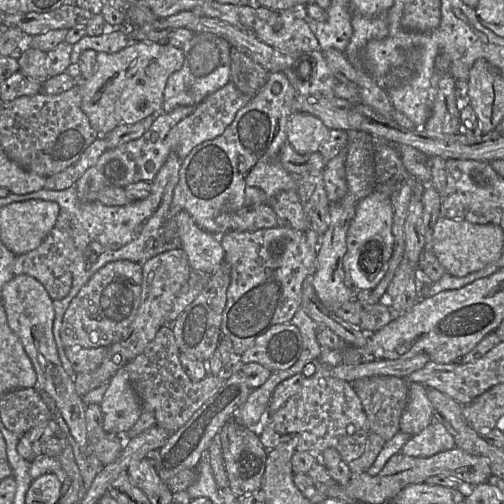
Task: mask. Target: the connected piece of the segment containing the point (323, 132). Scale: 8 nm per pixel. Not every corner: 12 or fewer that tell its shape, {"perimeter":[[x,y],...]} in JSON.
{"perimeter":[[293,113],[287,143],[319,151],[330,129],[316,116]]}

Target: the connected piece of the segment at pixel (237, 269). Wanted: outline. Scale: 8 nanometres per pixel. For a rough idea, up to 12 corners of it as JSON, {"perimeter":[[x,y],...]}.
{"perimeter":[[222,234],[221,333],[241,356],[291,323],[320,235]]}

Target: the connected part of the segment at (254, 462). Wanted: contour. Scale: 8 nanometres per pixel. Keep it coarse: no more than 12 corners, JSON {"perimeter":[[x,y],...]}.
{"perimeter":[[232,418],[218,438],[232,492],[259,490],[268,450]]}

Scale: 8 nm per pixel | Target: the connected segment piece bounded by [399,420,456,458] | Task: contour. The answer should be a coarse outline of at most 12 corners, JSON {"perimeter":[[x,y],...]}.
{"perimeter":[[434,420],[399,453],[428,458],[456,448],[454,437]]}

